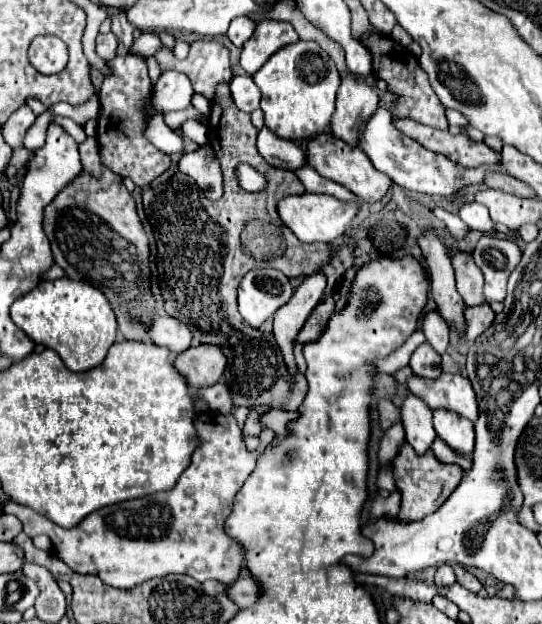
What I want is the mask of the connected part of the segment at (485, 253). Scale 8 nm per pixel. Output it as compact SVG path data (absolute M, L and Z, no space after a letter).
M482 235L474 249L474 261L484 273L486 303L504 301L508 275L518 265L520 255L522 253L516 241L498 235Z

